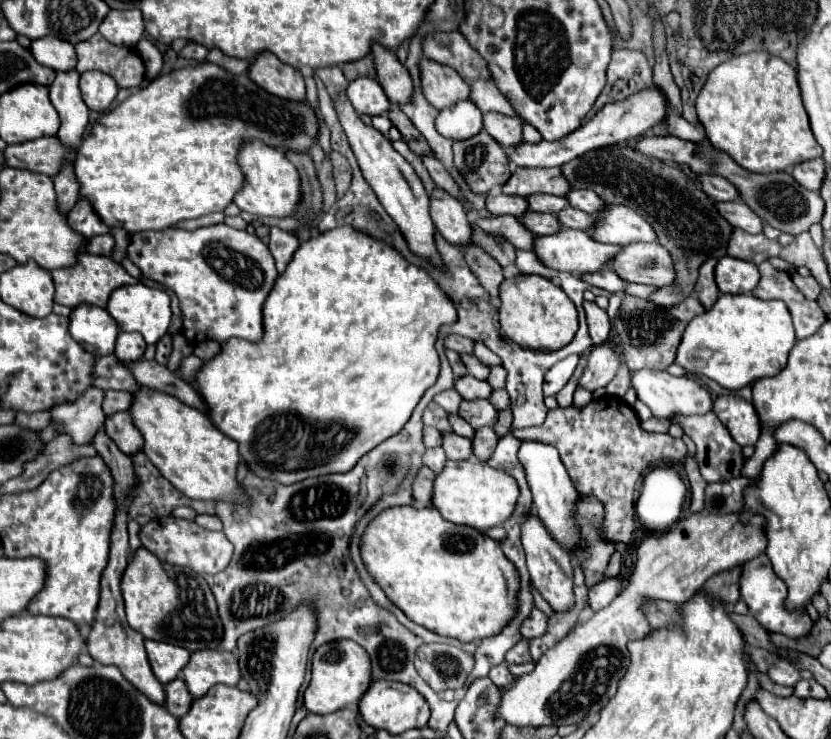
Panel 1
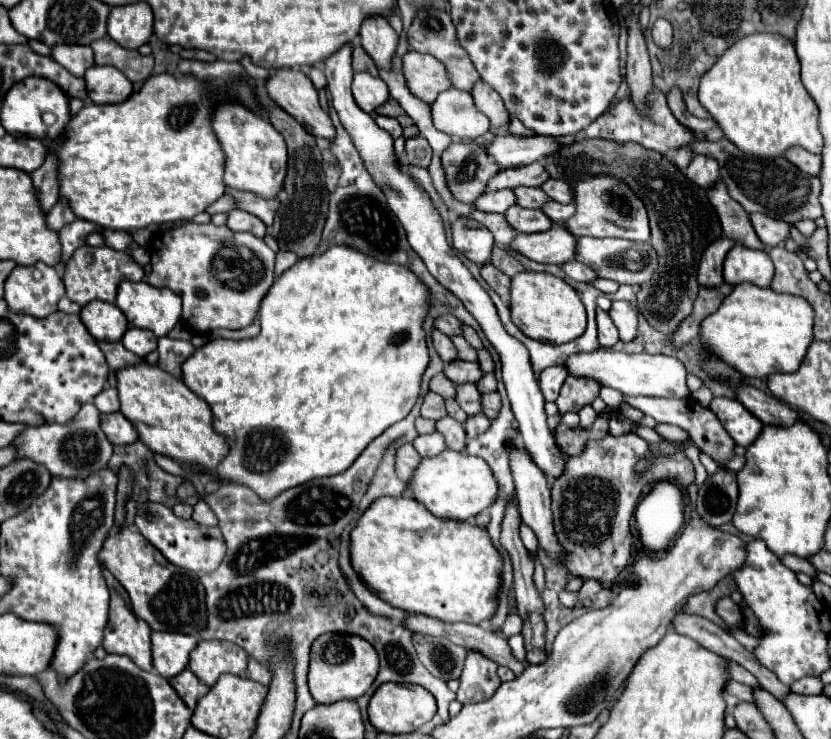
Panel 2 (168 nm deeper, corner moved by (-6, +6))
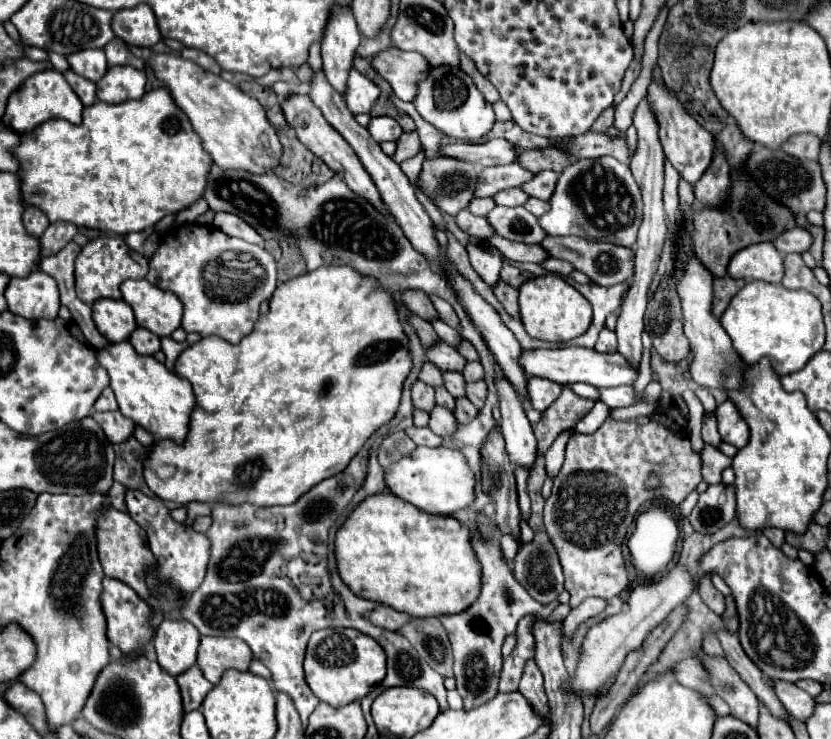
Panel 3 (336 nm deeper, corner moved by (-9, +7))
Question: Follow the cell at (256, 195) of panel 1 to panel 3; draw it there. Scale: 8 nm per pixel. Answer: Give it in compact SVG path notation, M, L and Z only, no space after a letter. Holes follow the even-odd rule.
M155 54L155 56L149 58L147 64L155 70L155 76L169 88L175 104L179 104L179 108L183 108L183 112L187 112L195 132L199 132L199 136L203 140L203 148L211 154L213 162L219 168L223 168L223 170L245 170L249 174L265 174L281 162L283 146L279 142L277 130L271 126L271 122L265 116L265 110L257 104L257 100L243 94L243 90L239 86L233 86L231 82L223 80L221 76L203 70L195 62L183 60L181 56L173 56L173 54Z

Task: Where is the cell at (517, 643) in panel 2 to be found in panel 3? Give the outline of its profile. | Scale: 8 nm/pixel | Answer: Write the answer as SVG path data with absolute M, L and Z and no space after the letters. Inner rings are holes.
M501 536L499 538L499 550L501 550L501 554L503 554L503 558L511 564L513 562L513 558L515 558L515 554L517 554L517 542L515 542L515 538L513 536Z

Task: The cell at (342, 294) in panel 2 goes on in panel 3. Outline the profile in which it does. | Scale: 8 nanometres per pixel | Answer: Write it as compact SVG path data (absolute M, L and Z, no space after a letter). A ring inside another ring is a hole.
M323 266L313 272L295 276L295 280L289 280L277 286L277 290L271 296L269 314L259 318L255 324L255 330L249 336L245 336L237 346L219 336L207 336L201 342L189 346L177 358L175 374L179 374L181 378L187 378L193 384L193 392L197 396L197 408L201 408L203 412L191 414L191 430L185 444L175 444L171 440L155 442L151 450L151 464L147 464L147 472L145 472L147 486L161 500L171 500L175 504L187 504L193 500L209 502L209 504L213 502L227 502L227 504L251 502L259 506L291 504L311 486L343 472L351 462L351 458L365 444L365 440L375 430L385 426L391 418L395 418L401 404L403 380L409 376L411 368L413 368L413 360L409 354L409 336L405 334L403 324L399 320L399 302L375 276L361 274L359 270L349 266Z

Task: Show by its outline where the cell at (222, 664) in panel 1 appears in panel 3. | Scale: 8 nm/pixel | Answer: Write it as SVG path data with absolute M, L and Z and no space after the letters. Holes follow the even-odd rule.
M201 636L201 646L197 652L197 666L201 668L203 676L211 682L211 684L219 684L221 676L225 670L235 668L235 670L249 670L249 662L253 660L253 652L251 648L247 648L247 644L243 644L243 640L239 638L227 638L227 636Z

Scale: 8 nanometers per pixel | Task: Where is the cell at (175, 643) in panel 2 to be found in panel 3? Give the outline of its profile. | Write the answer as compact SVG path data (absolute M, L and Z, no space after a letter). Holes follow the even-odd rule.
M163 620L153 636L153 646L159 666L167 674L179 676L197 660L199 632L187 620Z

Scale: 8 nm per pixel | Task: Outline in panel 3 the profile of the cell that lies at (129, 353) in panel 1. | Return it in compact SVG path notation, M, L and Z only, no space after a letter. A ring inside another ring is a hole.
M135 328L129 342L139 354L155 354L159 350L159 336L153 332L147 332L145 328Z

